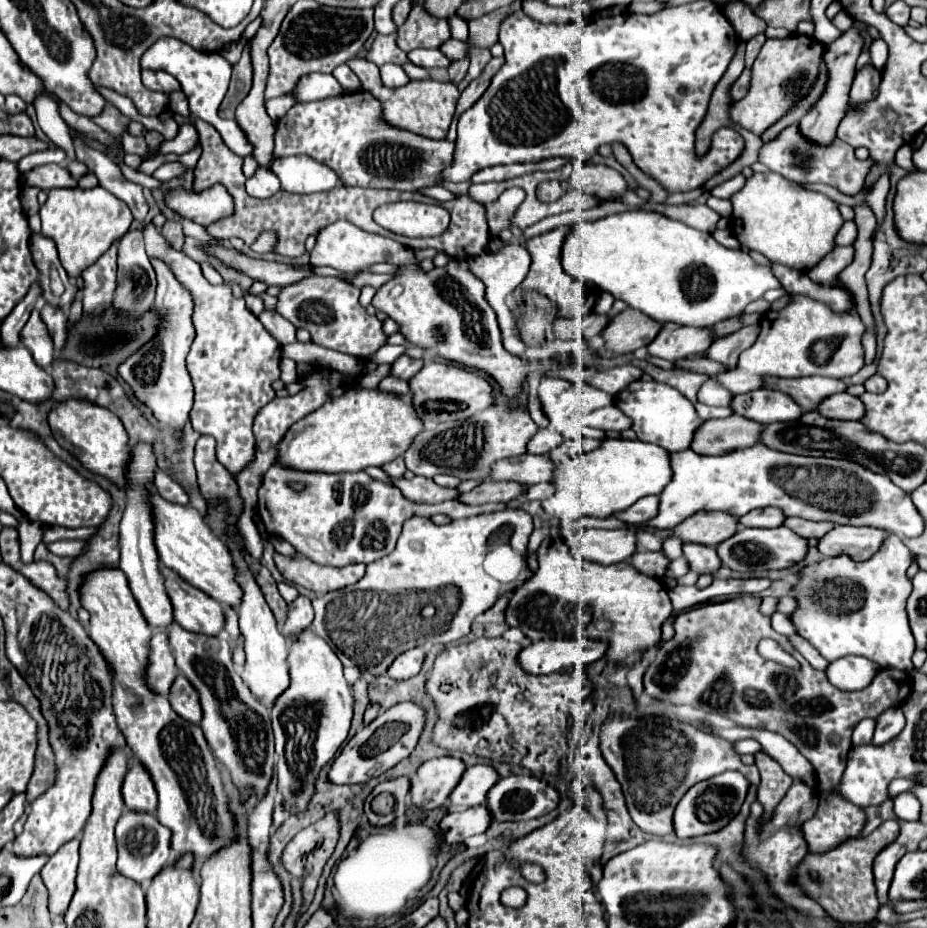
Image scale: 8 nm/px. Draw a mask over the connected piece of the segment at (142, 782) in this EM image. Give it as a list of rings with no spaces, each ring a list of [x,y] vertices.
[[[133,763],[127,769],[127,775],[121,785],[123,801],[133,811],[155,811],[157,809],[157,791],[149,771],[141,763]]]

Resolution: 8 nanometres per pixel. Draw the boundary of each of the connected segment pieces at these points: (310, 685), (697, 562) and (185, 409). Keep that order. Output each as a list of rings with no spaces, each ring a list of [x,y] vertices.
[[[303,629],[289,637],[289,689],[277,697],[271,707],[271,721],[275,733],[275,751],[279,755],[279,791],[281,801],[291,807],[291,811],[305,811],[309,797],[313,795],[313,783],[321,767],[331,761],[347,739],[351,717],[353,717],[353,695],[351,685],[343,677],[343,665],[333,653],[333,649],[313,633],[313,629]]]
[[[685,543],[683,545],[683,555],[689,561],[689,569],[703,575],[703,573],[715,573],[721,567],[721,561],[715,553],[713,547],[705,545],[695,545],[695,543]]]
[[[151,261],[151,263],[157,273],[157,299],[155,299],[155,309],[159,315],[157,335],[119,365],[119,375],[133,389],[137,401],[147,405],[159,423],[173,427],[175,437],[181,439],[183,427],[189,419],[189,411],[193,405],[193,385],[185,369],[185,357],[195,337],[195,329],[191,323],[193,301],[165,263],[161,261]]]

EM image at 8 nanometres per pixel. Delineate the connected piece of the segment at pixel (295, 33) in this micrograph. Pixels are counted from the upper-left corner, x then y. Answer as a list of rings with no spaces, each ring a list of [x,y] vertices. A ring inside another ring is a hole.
[[[297,1],[287,13],[287,17],[283,19],[277,37],[269,47],[269,77],[265,87],[265,99],[287,95],[295,87],[299,77],[305,73],[313,73],[313,71],[331,73],[337,65],[355,57],[371,33],[373,33],[373,9],[333,9],[319,5],[315,1]]]

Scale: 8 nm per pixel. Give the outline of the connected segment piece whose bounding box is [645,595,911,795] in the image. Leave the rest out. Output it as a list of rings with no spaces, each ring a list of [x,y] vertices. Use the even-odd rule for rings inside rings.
[[[743,595],[719,603],[705,603],[697,605],[685,613],[679,613],[673,621],[675,635],[671,641],[665,641],[661,649],[657,651],[655,661],[649,665],[645,673],[645,693],[659,699],[669,701],[673,705],[689,705],[695,709],[701,709],[705,713],[723,715],[731,719],[739,727],[751,727],[751,729],[767,729],[775,731],[783,737],[787,737],[789,743],[793,743],[803,757],[809,759],[809,763],[815,769],[817,781],[819,781],[819,793],[827,793],[831,787],[835,787],[843,775],[845,761],[851,749],[851,731],[853,727],[865,719],[865,717],[879,717],[889,707],[899,707],[911,693],[911,677],[909,673],[897,673],[891,669],[881,669],[869,687],[861,691],[839,691],[827,681],[827,675],[823,671],[813,669],[787,641],[787,637],[775,633],[769,625],[769,617],[759,613],[759,597]],[[763,637],[775,639],[787,653],[797,657],[801,663],[801,671],[787,669],[783,665],[777,665],[773,661],[765,661],[757,653],[757,643]]]

